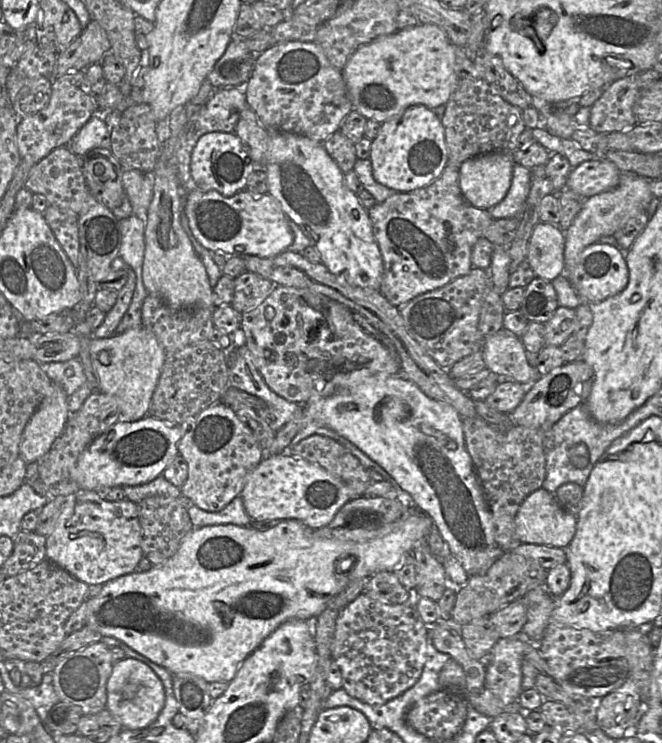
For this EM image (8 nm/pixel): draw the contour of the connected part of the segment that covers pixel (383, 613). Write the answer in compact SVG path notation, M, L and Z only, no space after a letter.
M359 594L339 613L331 645L333 661L342 673L342 689L370 705L383 705L404 693L421 676L426 661L428 629L412 603L387 604Z

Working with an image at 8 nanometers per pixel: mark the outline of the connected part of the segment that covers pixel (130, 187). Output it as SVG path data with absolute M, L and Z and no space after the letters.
M124 170L122 183L126 197L132 205L133 214L145 218L153 198L153 174L138 170Z

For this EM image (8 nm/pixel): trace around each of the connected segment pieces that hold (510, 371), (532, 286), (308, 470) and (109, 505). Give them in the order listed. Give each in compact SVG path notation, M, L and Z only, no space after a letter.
M505 328L485 337L482 351L486 368L500 375L500 383L507 378L526 387L540 377L537 368L528 362L521 339Z
M535 277L524 290L521 311L529 321L545 323L559 307L557 294L548 280Z
M290 450L265 455L250 473L240 493L247 514L261 524L275 524L282 520L298 520L311 529L328 525L337 512L350 500L359 497L395 499L400 491L393 481L372 482L363 496L356 495L340 479L318 464L296 457Z
M79 489L66 496L54 529L46 537L46 559L93 589L136 571L143 556L137 504L127 498L108 501L92 490Z

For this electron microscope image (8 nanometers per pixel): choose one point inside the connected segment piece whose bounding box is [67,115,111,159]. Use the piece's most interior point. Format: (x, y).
(96, 133)

